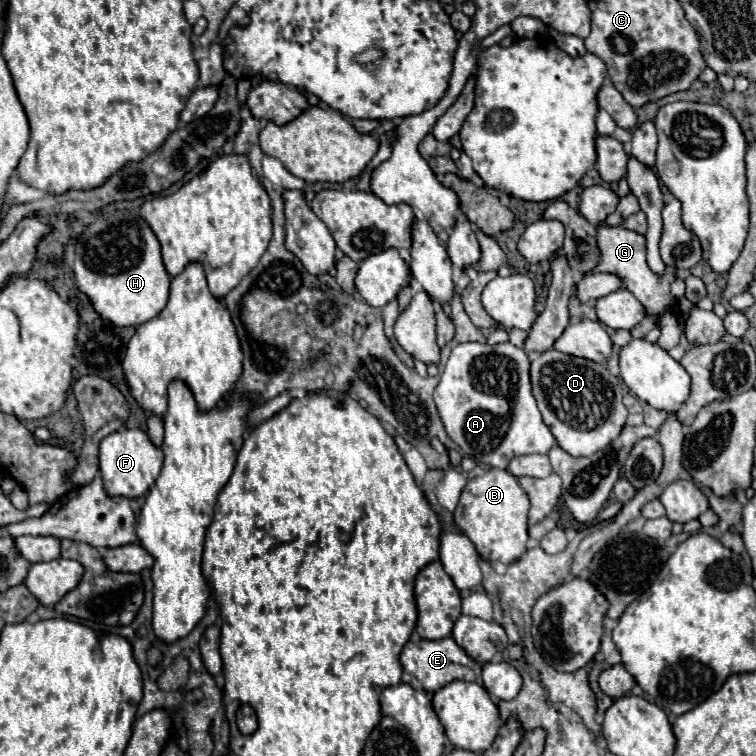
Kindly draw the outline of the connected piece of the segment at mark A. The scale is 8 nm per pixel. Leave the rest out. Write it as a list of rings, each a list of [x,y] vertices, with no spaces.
[[[468,342],[452,348],[450,358],[444,366],[444,372],[440,374],[440,382],[434,390],[434,402],[438,406],[438,414],[442,418],[442,424],[448,436],[462,448],[464,454],[468,454],[478,464],[504,470],[510,458],[514,456],[546,454],[554,446],[554,436],[542,422],[536,400],[530,392],[528,370],[530,370],[530,360],[526,352],[522,348],[512,346],[510,342],[496,344],[496,346]]]

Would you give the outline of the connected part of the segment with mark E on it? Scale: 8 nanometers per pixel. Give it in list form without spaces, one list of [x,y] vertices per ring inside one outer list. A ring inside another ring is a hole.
[[[452,638],[420,640],[416,644],[408,642],[403,649],[400,655],[403,666],[401,681],[410,684],[415,690],[436,692],[454,680],[476,680],[482,670],[480,664],[476,664]]]

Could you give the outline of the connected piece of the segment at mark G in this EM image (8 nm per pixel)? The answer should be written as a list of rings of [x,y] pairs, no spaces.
[[[602,224],[596,230],[596,242],[598,242],[598,250],[600,250],[600,262],[590,274],[594,274],[594,272],[614,272],[616,276],[622,276],[624,288],[628,288],[644,304],[644,308],[650,314],[664,314],[672,308],[670,282],[676,278],[674,268],[666,268],[664,276],[656,276],[654,272],[650,272],[650,268],[646,264],[646,240],[644,240],[642,234],[630,232],[622,226]]]

